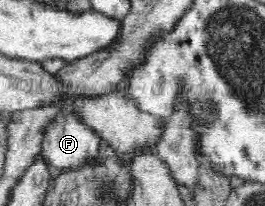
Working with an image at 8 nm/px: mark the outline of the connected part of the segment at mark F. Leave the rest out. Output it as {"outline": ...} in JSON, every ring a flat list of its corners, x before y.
{"outline":[[63,112,46,128,40,154,50,167,72,170,90,164,88,160,100,152,100,142,101,136,85,124,81,112]]}

